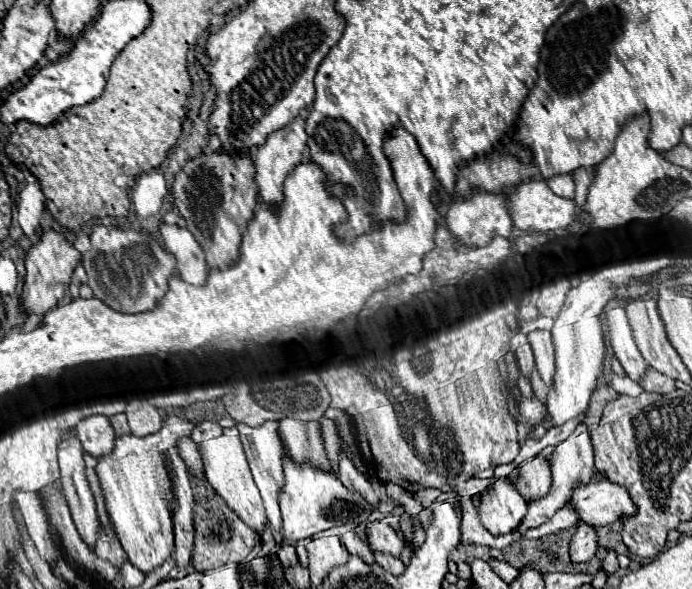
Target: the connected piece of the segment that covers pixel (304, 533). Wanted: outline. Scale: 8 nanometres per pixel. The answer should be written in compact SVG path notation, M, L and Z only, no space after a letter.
M286 458L286 484L280 490L280 510L282 510L282 534L288 540L310 538L316 532L346 524L366 520L372 512L372 506L362 498L352 494L338 480L336 474L312 468L310 464L296 464Z

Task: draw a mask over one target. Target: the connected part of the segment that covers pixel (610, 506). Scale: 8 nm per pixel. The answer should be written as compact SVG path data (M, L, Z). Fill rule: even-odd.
M592 480L586 486L574 490L570 502L576 506L580 520L594 526L606 526L622 518L636 514L636 504L630 498L630 492L610 480Z

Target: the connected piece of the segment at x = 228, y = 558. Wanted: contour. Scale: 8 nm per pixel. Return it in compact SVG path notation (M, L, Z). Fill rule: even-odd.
M212 496L212 500L208 500L208 504L196 506L194 508L194 528L196 528L196 538L194 538L194 552L192 552L192 564L196 570L210 570L210 568L218 568L230 562L244 562L246 556L250 554L250 550L254 548L256 542L260 542L260 536L254 534L254 530L250 530L250 526L246 526L228 506L222 498ZM218 518L226 518L232 526L232 538L226 542L218 542L218 538L214 538L214 522L218 522Z

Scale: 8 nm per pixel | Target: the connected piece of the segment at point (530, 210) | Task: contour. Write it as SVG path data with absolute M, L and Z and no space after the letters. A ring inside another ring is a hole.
M530 180L522 182L510 196L508 196L510 214L514 218L514 226L528 232L546 232L546 230L562 230L570 226L578 218L576 202L570 198L560 198L552 194L548 184L544 180Z

